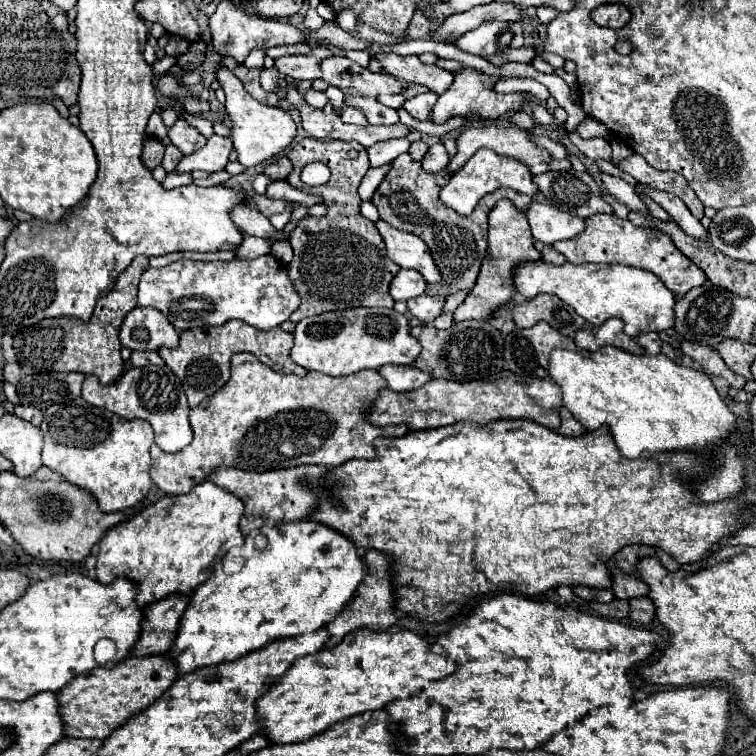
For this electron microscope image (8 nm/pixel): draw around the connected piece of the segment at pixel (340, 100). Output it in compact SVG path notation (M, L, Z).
M330 85L325 94L334 109L339 109L344 105L344 93L339 88Z

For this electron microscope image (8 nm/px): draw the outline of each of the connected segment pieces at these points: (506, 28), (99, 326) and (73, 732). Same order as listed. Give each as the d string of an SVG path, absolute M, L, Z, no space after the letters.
M482 22L476 30L462 34L456 46L470 54L496 54L524 44L522 24L516 22Z
M146 256L134 258L132 264L116 278L112 292L108 292L98 300L88 324L76 322L76 318L72 316L62 316L62 318L44 318L42 322L20 330L14 336L16 358L21 368L24 364L32 366L26 370L22 368L23 374L32 375L41 372L41 369L52 370L52 372L82 372L82 374L98 376L102 384L110 384L116 378L120 378L124 364L120 358L122 344L118 340L118 332L124 316L138 306L136 302L138 280L146 268L148 268Z
M130 656L112 668L98 666L88 674L72 678L72 682L68 682L56 694L60 702L60 716L64 722L64 736L104 740L116 726L122 726L128 716L136 716L148 704L160 698L176 678L176 666L166 656Z

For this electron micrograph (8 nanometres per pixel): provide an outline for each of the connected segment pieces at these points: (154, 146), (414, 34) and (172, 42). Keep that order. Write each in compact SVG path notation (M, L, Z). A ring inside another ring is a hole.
M144 138L144 148L142 148L142 162L148 170L154 170L156 166L160 166L164 156L164 146L160 144L160 140L156 138Z
M420 10L414 14L406 38L430 38L430 22Z
M170 36L170 40L168 40L168 44L166 44L164 50L166 50L168 56L178 58L180 54L184 54L188 50L188 46L190 46L190 42L186 38L174 38L174 36Z

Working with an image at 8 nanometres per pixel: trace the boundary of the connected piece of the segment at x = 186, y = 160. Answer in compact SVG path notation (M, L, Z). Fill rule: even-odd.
M222 136L208 138L206 145L198 154L184 156L176 168L176 172L192 172L192 170L204 170L204 172L218 172L224 170L228 164L228 156L232 152L232 140Z

